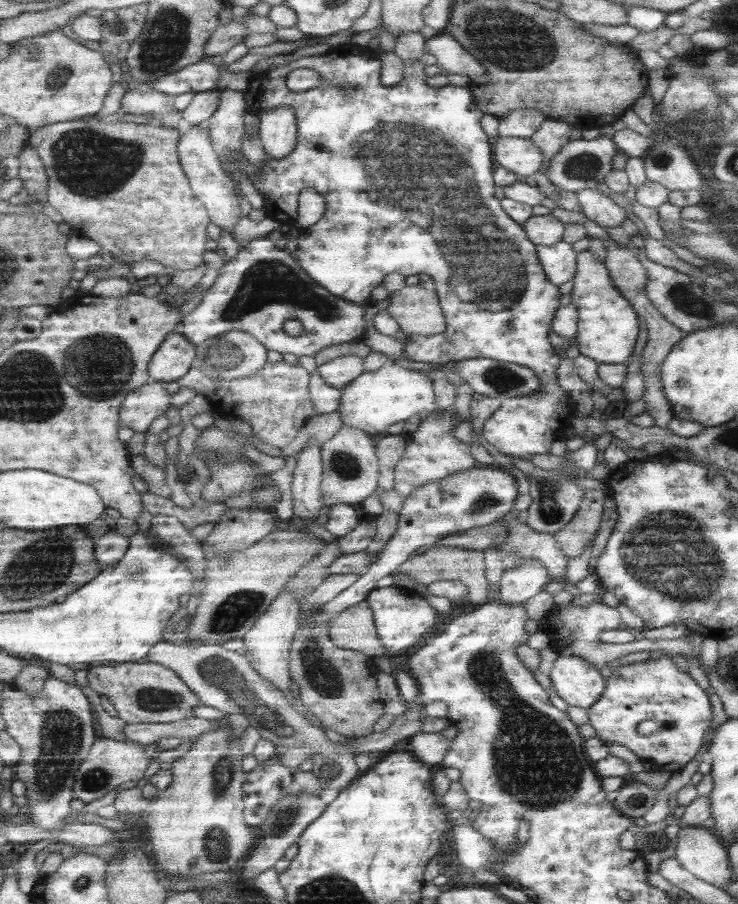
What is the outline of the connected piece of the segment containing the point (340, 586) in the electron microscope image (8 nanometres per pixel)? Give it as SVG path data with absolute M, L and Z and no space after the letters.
M344 574L342 576L330 575L329 578L314 593L304 596L302 610L309 611L312 607L319 607L331 603L346 590L349 590L363 574Z

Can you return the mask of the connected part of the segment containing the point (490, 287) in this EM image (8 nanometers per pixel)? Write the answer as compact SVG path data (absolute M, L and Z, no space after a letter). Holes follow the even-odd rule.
M331 52L329 56L318 55L294 61L288 68L274 72L256 73L251 82L252 92L248 96L258 96L256 107L260 108L259 113L274 110L278 106L294 108L299 120L299 141L294 154L286 160L267 160L266 153L266 165L261 170L251 165L245 155L238 155L237 158L230 155L226 158L229 172L235 180L240 180L242 176L255 180L254 185L265 198L268 217L290 224L299 219L303 190L316 189L324 195L328 204L324 218L318 224L302 230L297 238L298 247L292 256L314 280L336 296L366 304L372 302L374 288L384 285L386 276L392 272L405 277L414 274L430 275L441 296L441 305L449 327L442 335L436 336L407 336L403 332L397 334L395 337L406 337L408 359L394 362L414 360L443 365L485 358L533 369L541 382L539 389L533 395L505 399L501 407L484 423L482 436L488 444L511 458L531 460L535 454L548 454L552 442L563 438L569 427L573 408L567 392L557 383L557 369L562 359L554 351L549 339L551 323L557 308L561 306L562 294L558 291L559 286L547 279L537 256L537 244L530 240L523 225L498 206L498 198L494 196L496 186L493 181L492 140L481 125L484 113L478 108L469 86L435 88L427 84L426 62L423 60L412 62L404 74L404 82L396 86L385 85L382 72L383 62L377 57ZM306 68L320 73L327 83L307 92L292 92L288 88L289 73ZM346 85L357 89L348 92ZM470 302L502 304L482 305L478 306L478 310L508 314L514 312L518 316L512 320L512 328L508 322L508 332L504 332L506 336L470 338Z

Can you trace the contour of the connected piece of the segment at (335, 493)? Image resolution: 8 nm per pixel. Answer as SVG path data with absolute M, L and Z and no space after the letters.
M346 425L330 442L323 445L325 479L322 488L323 503L326 507L360 504L379 490L381 459L377 453L377 445L374 436L369 432Z

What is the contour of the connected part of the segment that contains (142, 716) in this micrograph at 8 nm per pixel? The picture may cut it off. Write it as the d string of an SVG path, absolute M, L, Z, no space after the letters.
M149 661L147 664L106 664L91 668L89 685L100 694L109 697L119 712L119 717L129 722L171 723L195 716L203 700L197 692L174 670Z

